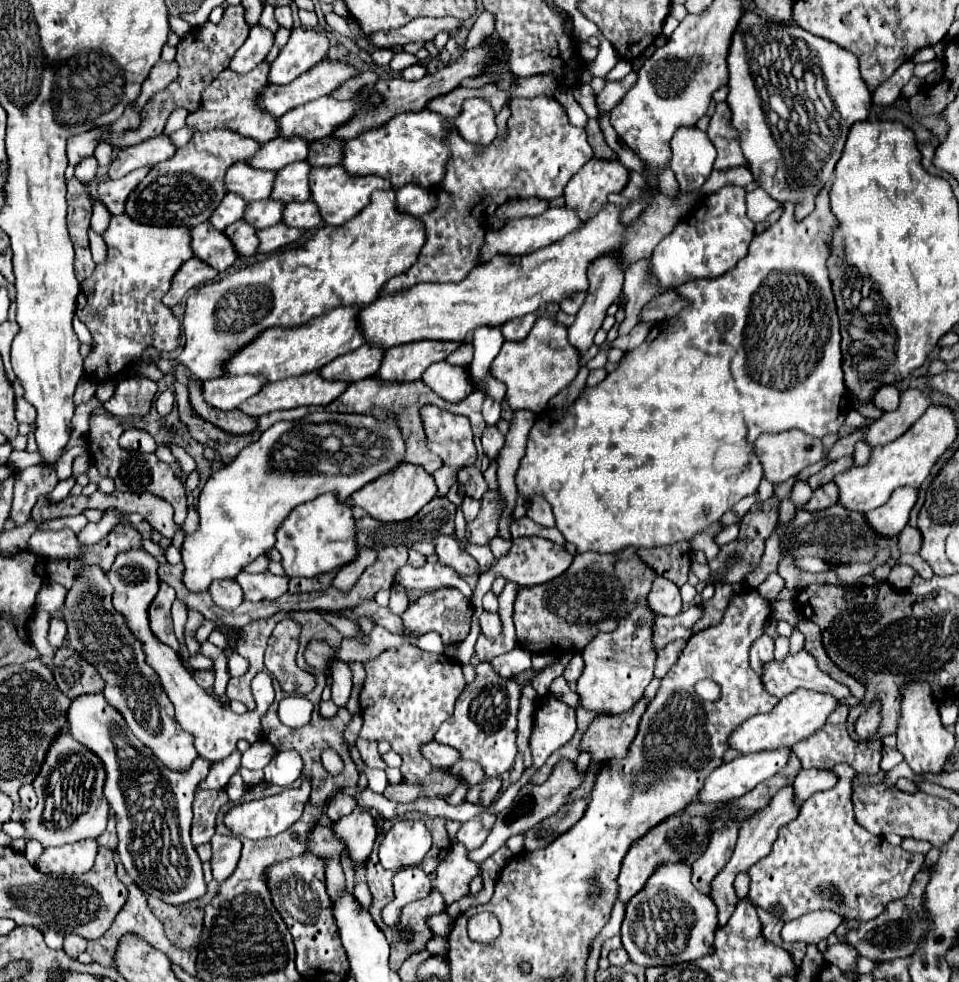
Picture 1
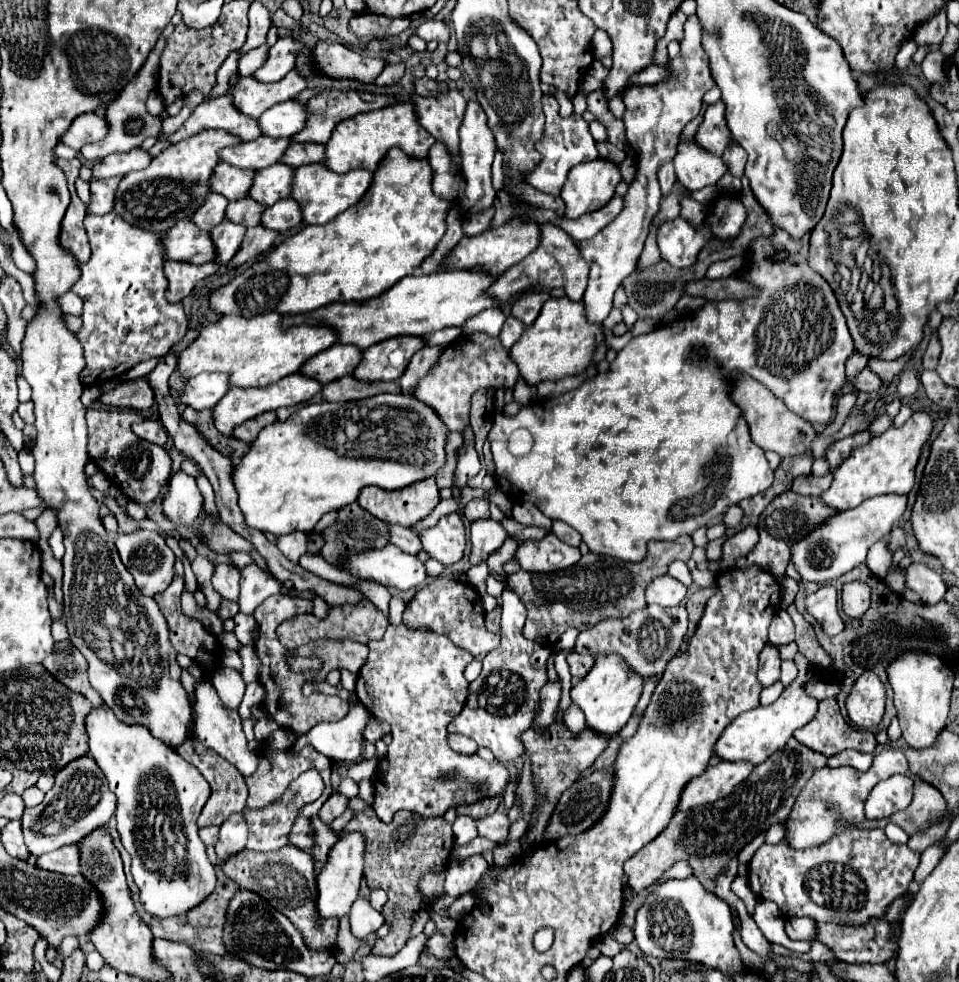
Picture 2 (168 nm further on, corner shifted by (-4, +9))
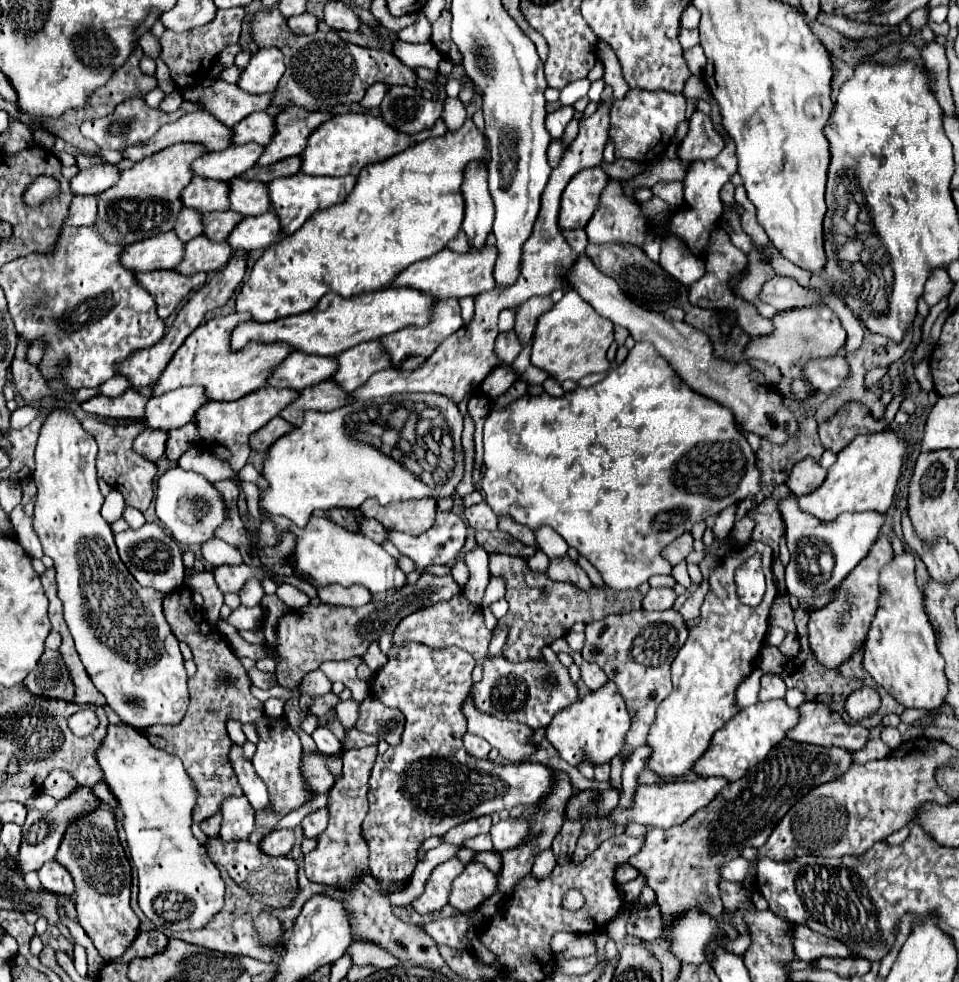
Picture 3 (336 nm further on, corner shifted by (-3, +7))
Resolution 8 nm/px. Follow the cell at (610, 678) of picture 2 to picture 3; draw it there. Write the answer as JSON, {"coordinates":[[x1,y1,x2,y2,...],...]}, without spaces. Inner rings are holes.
{"coordinates":[[608,681,598,691,588,693,586,697,578,699,572,707,560,711,546,727,546,739,550,739,558,755,570,765,580,765,586,761,592,767,598,767,610,763,612,757,620,753,628,727,630,727,630,719,628,719,626,703,620,697,616,685]]}

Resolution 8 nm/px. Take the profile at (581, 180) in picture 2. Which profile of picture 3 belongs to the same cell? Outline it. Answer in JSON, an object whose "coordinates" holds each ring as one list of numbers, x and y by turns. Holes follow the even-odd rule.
{"coordinates":[[600,167,584,169,578,175,574,175,562,195,558,227,560,229,586,227,588,219,598,209,600,191,608,181,610,181,608,175]]}

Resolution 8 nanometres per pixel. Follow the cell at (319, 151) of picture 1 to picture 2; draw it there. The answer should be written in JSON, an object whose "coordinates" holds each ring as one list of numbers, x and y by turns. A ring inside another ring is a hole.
{"coordinates":[[293,143,281,161,291,167,299,167,299,165,307,165,307,163,321,163,323,159,325,159,325,145]]}

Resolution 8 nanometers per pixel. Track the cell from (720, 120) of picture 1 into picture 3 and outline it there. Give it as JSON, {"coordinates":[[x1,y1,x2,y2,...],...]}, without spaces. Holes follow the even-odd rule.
{"coordinates":[[702,111,690,117,690,129,678,147,678,157,686,163,714,159,724,149,724,139,712,125,712,119]]}

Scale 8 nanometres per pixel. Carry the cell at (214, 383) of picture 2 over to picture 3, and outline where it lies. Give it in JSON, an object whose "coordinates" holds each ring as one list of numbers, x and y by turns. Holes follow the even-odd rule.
{"coordinates":[[180,387,168,395,152,397,146,405,142,423,150,429,162,431,182,427,192,421,194,413,200,405,204,405,204,401,206,397,202,387]]}

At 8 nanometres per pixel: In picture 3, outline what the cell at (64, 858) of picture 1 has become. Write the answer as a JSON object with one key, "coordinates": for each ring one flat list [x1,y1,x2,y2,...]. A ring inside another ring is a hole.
{"coordinates":[[58,861,44,863,44,867,38,871,38,875,40,875,40,881,42,881,46,891,56,893,56,895,64,895,66,899,74,897,72,877]]}

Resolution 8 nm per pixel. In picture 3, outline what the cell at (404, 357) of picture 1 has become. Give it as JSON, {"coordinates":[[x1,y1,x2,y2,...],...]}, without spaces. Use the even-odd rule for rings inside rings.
{"coordinates":[[378,341,360,343,348,351,342,351,336,357,336,361,338,369,332,375,332,379,338,387,342,387,348,393,364,385,368,377,374,375,376,371,390,367,388,355,382,351,382,345]]}

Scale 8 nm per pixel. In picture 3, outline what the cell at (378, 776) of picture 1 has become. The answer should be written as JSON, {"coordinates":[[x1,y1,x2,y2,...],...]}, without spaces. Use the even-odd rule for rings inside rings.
{"coordinates":[[318,727,318,729,312,733,312,739,314,739,316,747,318,747,322,753,326,753,326,755,336,755,336,753,342,751,340,741,338,741,338,739,330,733,330,729,326,729,326,727]]}

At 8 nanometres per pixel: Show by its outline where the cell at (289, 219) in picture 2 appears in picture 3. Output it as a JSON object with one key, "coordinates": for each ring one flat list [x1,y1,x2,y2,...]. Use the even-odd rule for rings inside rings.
{"coordinates":[[264,213,260,217,244,217,228,235,228,245,232,253,244,251,254,253,258,249,266,249,280,237,280,221,274,213]]}

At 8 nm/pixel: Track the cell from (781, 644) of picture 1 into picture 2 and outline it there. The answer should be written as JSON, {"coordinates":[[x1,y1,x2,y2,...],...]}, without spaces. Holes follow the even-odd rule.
{"coordinates":[[785,660,781,662,781,677,780,681,784,687,790,685,797,676,798,669,793,660]]}

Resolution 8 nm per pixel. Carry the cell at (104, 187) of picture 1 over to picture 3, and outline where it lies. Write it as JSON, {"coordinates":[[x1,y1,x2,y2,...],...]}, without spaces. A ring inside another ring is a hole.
{"coordinates":[[74,197,64,227,90,227,96,221,96,197]]}

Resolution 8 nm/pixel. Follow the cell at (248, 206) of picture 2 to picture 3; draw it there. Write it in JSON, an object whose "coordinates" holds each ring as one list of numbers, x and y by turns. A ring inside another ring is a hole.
{"coordinates":[[214,211,212,215,202,215,202,225,204,225,204,237,208,237,210,241,224,241,228,237,228,233,236,227,236,223,240,223,242,215,232,213,232,211]]}

